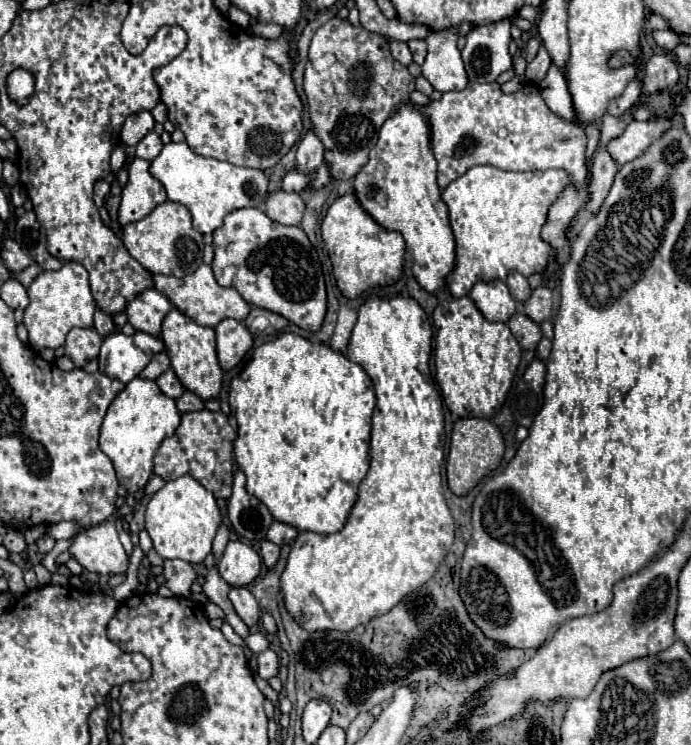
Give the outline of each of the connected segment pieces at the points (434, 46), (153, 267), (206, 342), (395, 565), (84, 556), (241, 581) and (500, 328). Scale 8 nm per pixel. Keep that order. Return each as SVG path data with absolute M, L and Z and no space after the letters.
M461 25L457 29L429 33L427 59L421 65L423 77L433 85L433 89L447 93L447 91L461 91L467 87L467 73L463 67L461 53L457 49L459 35L465 35L471 25Z
M165 201L157 205L147 217L123 227L123 245L129 255L137 259L149 273L185 277L203 263L203 237L193 229L191 213L183 203Z
M171 307L167 317L163 319L163 329L161 329L161 339L167 347L167 355L171 359L171 367L181 379L181 383L197 393L203 401L213 399L221 391L223 383L223 373L217 361L217 351L215 351L215 331L211 327L201 327L193 319L185 317L177 307Z
M395 295L391 299L367 299L359 311L357 311L357 323L351 331L351 339L349 339L349 347L347 347L347 357L355 363L359 363L365 373L371 377L373 385L375 385L375 397L377 397L377 407L373 411L373 423L371 423L371 443L369 443L369 471L365 475L365 479L361 481L359 487L359 499L347 519L347 525L333 535L319 535L319 533L311 533L311 531L301 531L297 535L297 539L293 541L289 559L287 559L287 567L281 575L281 587L285 593L285 605L297 605L293 607L289 613L301 621L301 625L305 625L305 629L313 631L313 629L337 629L337 631L351 631L353 627L361 625L361 623L369 623L373 617L379 617L383 613L387 613L389 609L393 609L393 605L397 605L407 593L411 593L413 589L421 587L425 581L429 581L429 577L433 577L433 573L437 571L437 567L441 565L443 557L447 555L447 549L453 545L453 517L451 511L445 503L445 497L441 493L441 465L443 465L443 457L446 455L445 443L443 443L443 401L441 395L435 387L435 381L431 377L431 369L429 361L433 352L433 333L431 323L427 313L419 307L419 303L413 297L401 297Z
M116 518L83 529L73 539L69 553L83 569L103 573L103 575L127 571L129 559L119 539Z
M239 540L229 541L221 561L219 573L233 587L245 587L255 581L261 571L261 557L250 545Z
M469 297L461 299L445 299L437 305L433 313L435 329L437 329L437 339L435 339L435 377L437 385L441 389L443 401L447 409L455 417L495 417L505 403L505 397L511 389L519 359L521 359L521 347L511 335L507 323L491 323L487 321L481 311L475 307L475 303Z

